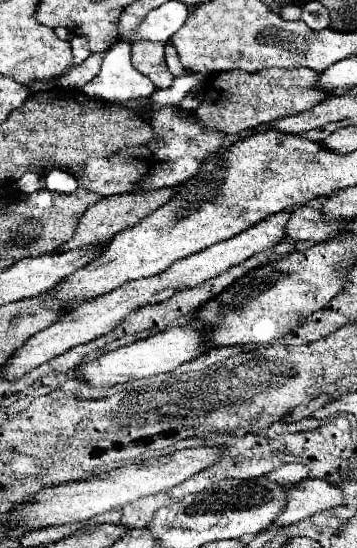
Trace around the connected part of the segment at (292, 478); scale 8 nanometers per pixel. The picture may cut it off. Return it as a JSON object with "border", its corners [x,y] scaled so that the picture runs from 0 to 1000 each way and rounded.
{"border":[[[787,849],[765,856],[759,863],[748,863],[742,870],[765,874],[770,881],[787,881],[793,889],[815,889],[860,870],[860,852],[854,849]]]}

